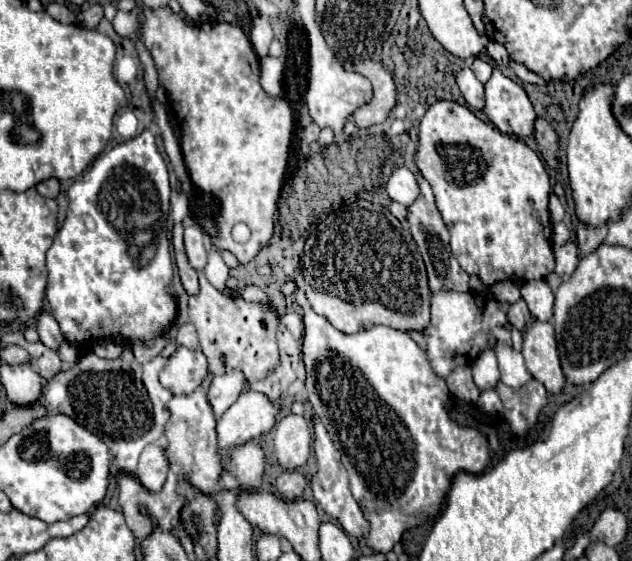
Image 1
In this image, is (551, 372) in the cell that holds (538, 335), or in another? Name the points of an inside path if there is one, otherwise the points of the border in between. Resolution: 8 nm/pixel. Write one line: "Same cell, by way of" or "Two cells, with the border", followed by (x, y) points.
Same cell, by way of (545, 354)

